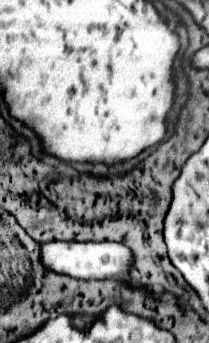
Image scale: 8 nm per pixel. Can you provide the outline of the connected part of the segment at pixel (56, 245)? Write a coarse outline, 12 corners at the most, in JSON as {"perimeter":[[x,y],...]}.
{"perimeter":[[116,242],[42,244],[48,270],[78,280],[128,278],[132,250]]}

